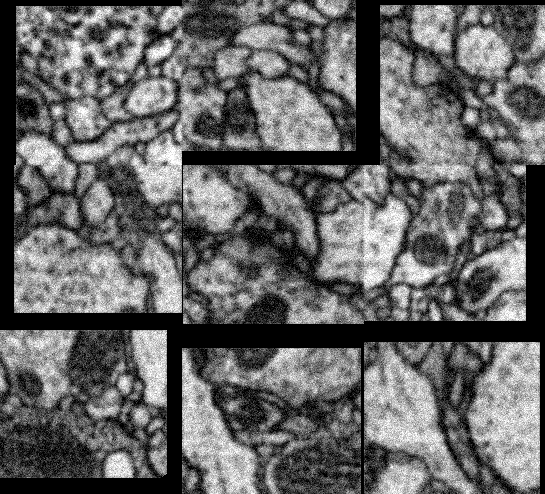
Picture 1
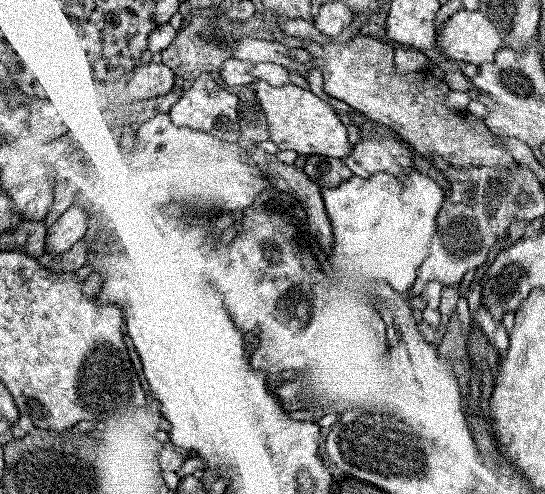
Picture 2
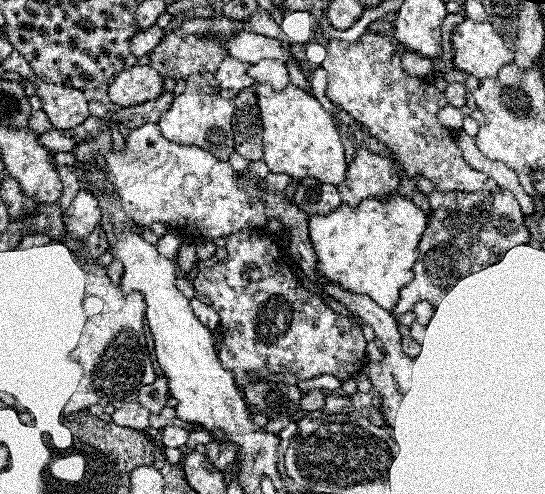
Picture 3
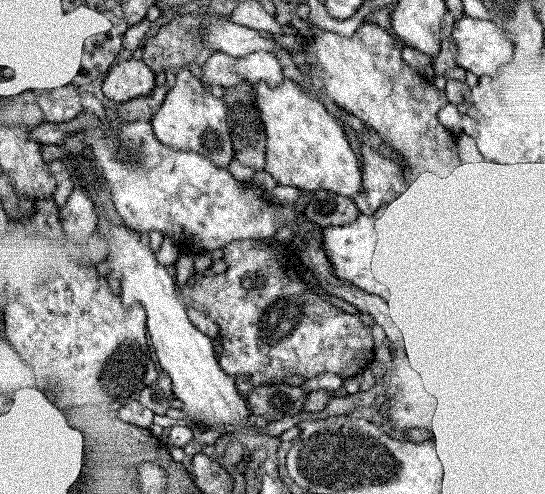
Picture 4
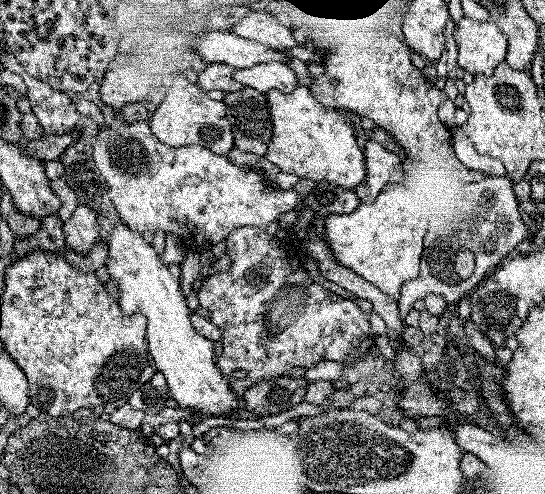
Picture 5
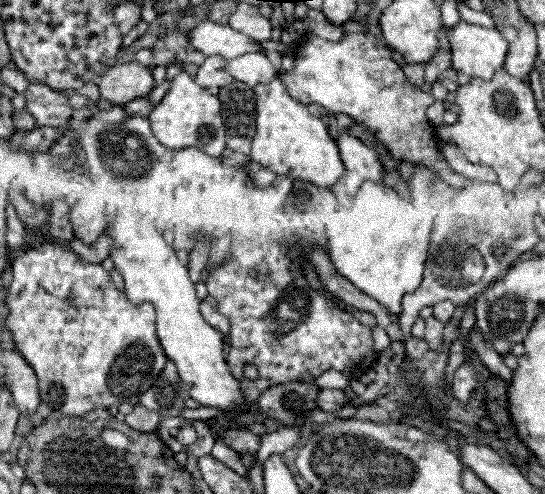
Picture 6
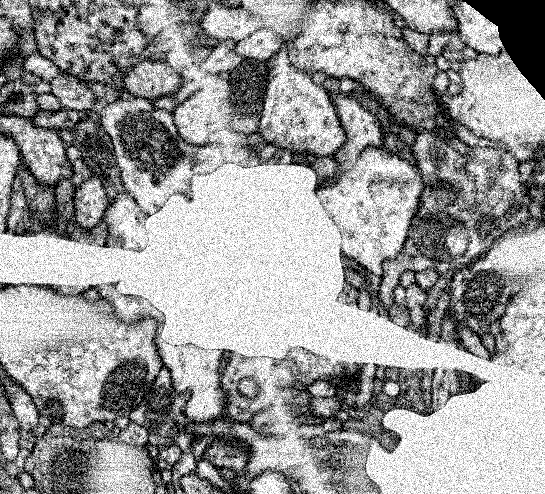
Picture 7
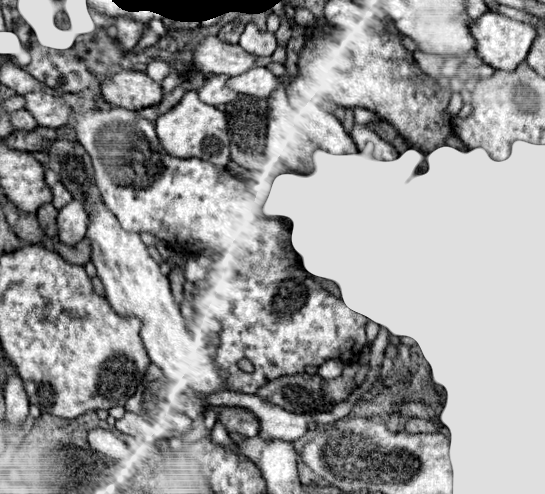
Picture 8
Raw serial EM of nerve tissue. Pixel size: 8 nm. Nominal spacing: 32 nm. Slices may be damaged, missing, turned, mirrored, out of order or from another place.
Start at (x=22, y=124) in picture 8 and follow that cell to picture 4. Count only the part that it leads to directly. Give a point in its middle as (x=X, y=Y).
(x=33, y=116)

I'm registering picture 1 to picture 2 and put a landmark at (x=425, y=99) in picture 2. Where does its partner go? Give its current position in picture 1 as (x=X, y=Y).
(x=438, y=117)

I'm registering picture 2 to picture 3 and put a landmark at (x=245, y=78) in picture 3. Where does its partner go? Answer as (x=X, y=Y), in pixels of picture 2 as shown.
(x=245, y=76)

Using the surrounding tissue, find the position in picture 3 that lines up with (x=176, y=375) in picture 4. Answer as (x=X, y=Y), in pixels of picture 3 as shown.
(x=174, y=371)

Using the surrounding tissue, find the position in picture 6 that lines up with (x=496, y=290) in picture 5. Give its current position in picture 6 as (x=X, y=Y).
(x=505, y=292)

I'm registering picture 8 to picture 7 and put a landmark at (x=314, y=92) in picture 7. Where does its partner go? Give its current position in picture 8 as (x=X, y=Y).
(x=326, y=120)

